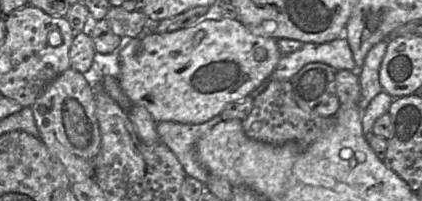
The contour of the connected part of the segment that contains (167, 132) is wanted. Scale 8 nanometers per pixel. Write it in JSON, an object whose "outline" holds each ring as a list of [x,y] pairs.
{"outline":[[[216,115],[199,124],[179,123],[175,121],[158,121],[156,130],[160,140],[174,153],[187,176],[191,176],[206,184],[209,172],[199,162],[196,144],[222,119]]]}

